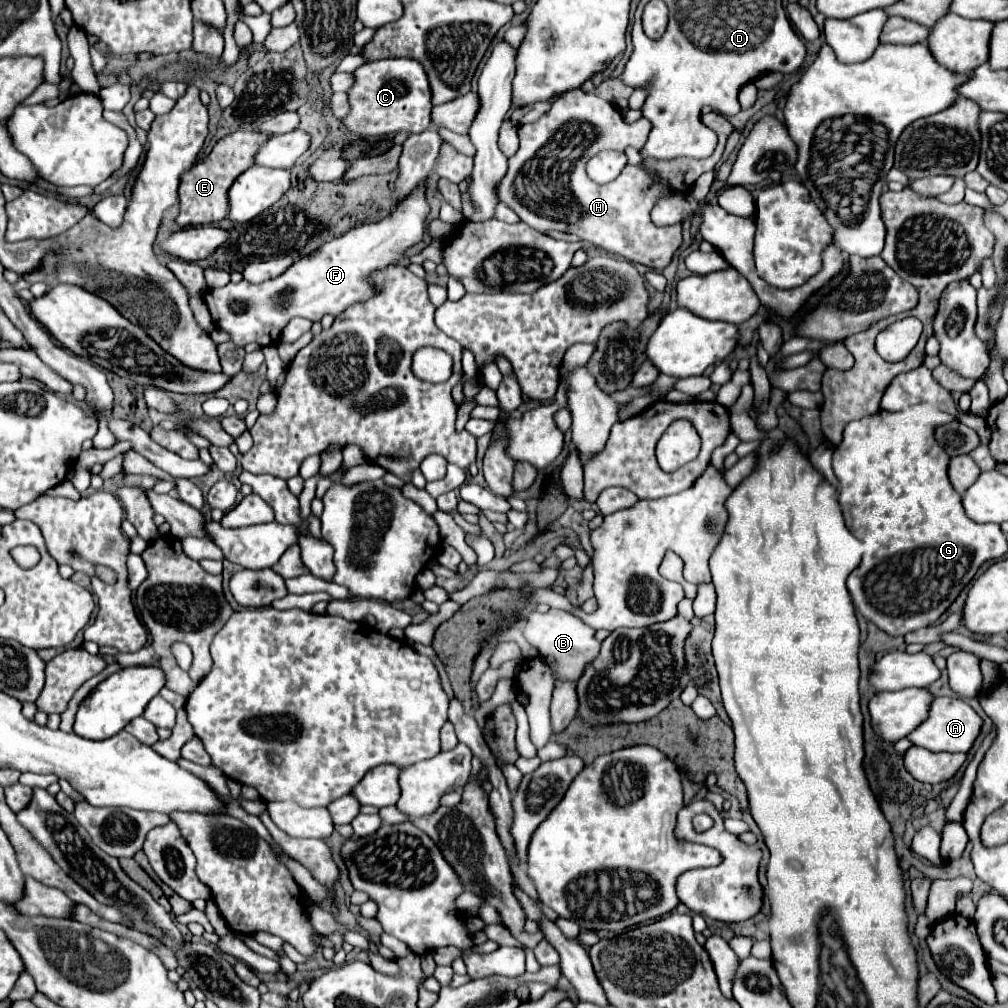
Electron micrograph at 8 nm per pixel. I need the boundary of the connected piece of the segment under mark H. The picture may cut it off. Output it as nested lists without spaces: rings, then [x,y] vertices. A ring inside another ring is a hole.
[[[566,90],[554,96],[554,102],[546,114],[536,122],[520,126],[520,148],[508,158],[508,172],[496,186],[496,196],[502,204],[512,208],[522,222],[538,232],[570,232],[582,240],[624,256],[632,262],[646,264],[652,270],[662,270],[670,264],[674,252],[682,242],[680,226],[654,226],[650,210],[658,196],[670,190],[688,192],[696,178],[718,164],[726,138],[734,132],[734,126],[718,112],[702,114],[702,122],[718,134],[716,154],[697,160],[676,158],[668,161],[644,159],[646,168],[658,172],[658,180],[652,180],[642,168],[626,166],[624,172],[610,184],[596,184],[586,176],[586,162],[600,150],[624,150],[634,146],[640,152],[647,141],[652,124],[640,118],[634,124],[624,124],[622,114],[606,100],[586,94],[582,90]],[[694,176],[694,182],[688,178]]]

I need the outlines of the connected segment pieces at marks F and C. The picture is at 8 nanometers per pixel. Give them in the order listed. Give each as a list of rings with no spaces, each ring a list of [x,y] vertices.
[[[424,182],[410,196],[410,200],[400,206],[378,224],[362,224],[346,234],[326,242],[318,250],[302,256],[294,262],[282,276],[274,280],[266,280],[262,284],[250,284],[246,280],[238,284],[226,284],[222,288],[208,290],[208,298],[204,294],[204,302],[208,310],[214,314],[214,324],[230,334],[230,340],[236,346],[246,346],[248,342],[260,342],[262,346],[276,344],[282,328],[294,318],[302,316],[308,320],[320,320],[324,314],[338,316],[348,304],[356,300],[366,300],[372,296],[372,286],[368,284],[368,274],[376,268],[384,268],[402,258],[402,252],[416,242],[420,242],[426,230],[426,216],[430,208],[424,198]]]
[[[386,58],[386,60],[376,60],[362,64],[352,72],[352,88],[346,92],[348,94],[348,116],[342,118],[344,128],[356,136],[386,136],[394,132],[424,132],[430,128],[430,88],[428,88],[428,78],[420,62],[412,58]]]

